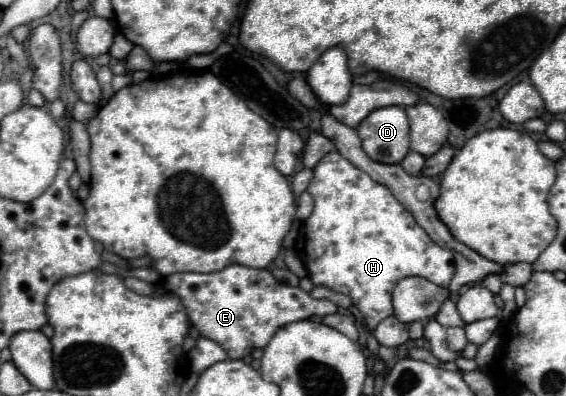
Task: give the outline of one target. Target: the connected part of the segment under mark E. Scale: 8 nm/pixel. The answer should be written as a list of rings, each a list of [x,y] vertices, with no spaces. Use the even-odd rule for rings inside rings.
[[[229,265],[215,273],[173,273],[161,281],[163,289],[181,297],[191,325],[207,339],[219,343],[229,359],[243,359],[257,347],[265,347],[283,325],[337,311],[327,299],[313,299],[299,287],[277,281],[269,269]]]

